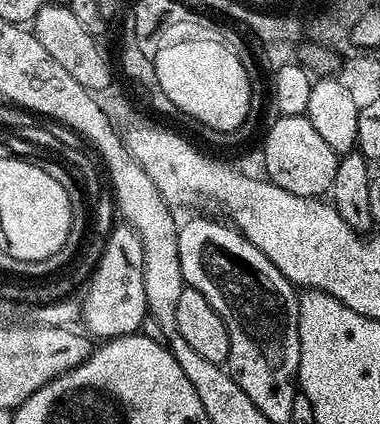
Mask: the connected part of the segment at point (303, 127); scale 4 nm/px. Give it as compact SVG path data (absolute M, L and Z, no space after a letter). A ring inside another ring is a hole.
M305 114L301 116L279 115L277 119L278 121L267 130L266 143L263 143L260 148L264 152L265 165L267 166L267 180L271 184L288 190L288 194L313 196L315 198L325 197L332 185L334 185L336 166L340 159L339 153L334 152L332 146L328 146L328 142L324 142L324 138L320 138L320 133L315 130L312 122Z

